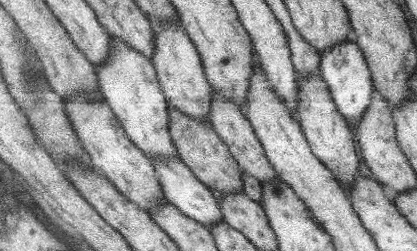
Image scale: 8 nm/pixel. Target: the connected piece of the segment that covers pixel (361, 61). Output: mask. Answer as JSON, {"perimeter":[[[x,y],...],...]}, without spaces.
{"perimeter":[[[345,40],[331,50],[325,50],[320,58],[320,76],[329,86],[329,92],[337,106],[337,110],[345,116],[351,129],[355,131],[355,124],[361,120],[361,114],[369,108],[371,96],[374,92],[374,82],[365,54],[354,40]]]}

